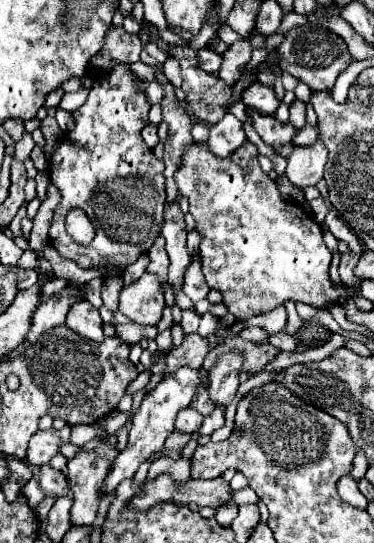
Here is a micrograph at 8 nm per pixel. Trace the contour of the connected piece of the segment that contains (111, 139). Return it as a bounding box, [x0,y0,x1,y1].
[49,63,165,269]

